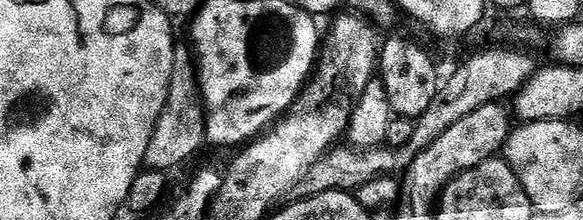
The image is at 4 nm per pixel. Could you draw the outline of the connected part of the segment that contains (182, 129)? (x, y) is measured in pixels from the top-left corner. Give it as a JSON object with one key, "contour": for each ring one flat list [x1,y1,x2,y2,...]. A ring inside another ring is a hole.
{"contour":[[177,46,174,53,174,67,168,86,168,96,166,105,156,122,156,128,152,130,152,140,150,145,146,145,146,157,144,167,150,171,163,171,172,173,175,167,180,167,191,155,196,155,200,151,200,146,205,146,206,136,204,134,204,101,200,98,200,81,196,78,196,68,194,66,194,56,187,46]]}

